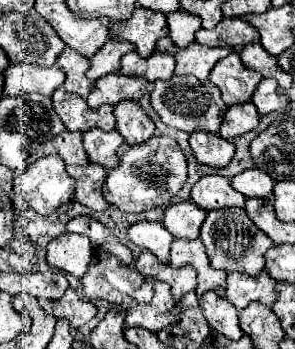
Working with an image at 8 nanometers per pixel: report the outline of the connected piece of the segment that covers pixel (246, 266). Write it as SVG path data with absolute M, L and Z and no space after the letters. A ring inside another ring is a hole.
M223 208L223 210L207 212L199 238L205 244L213 268L221 268L227 272L237 270L247 276L257 276L263 270L265 252L273 246L273 240L269 240L263 232L255 228L255 224L249 220L243 208Z

